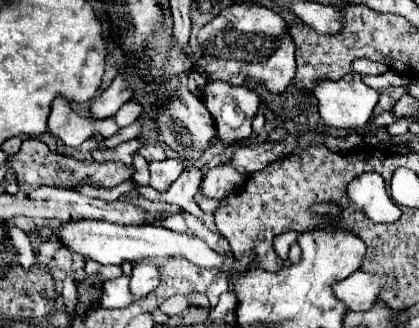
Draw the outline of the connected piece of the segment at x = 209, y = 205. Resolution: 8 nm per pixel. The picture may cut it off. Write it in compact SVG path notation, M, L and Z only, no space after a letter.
M199 191L194 196L194 201L205 213L215 213L219 206L219 201L215 199L209 199L201 196Z

